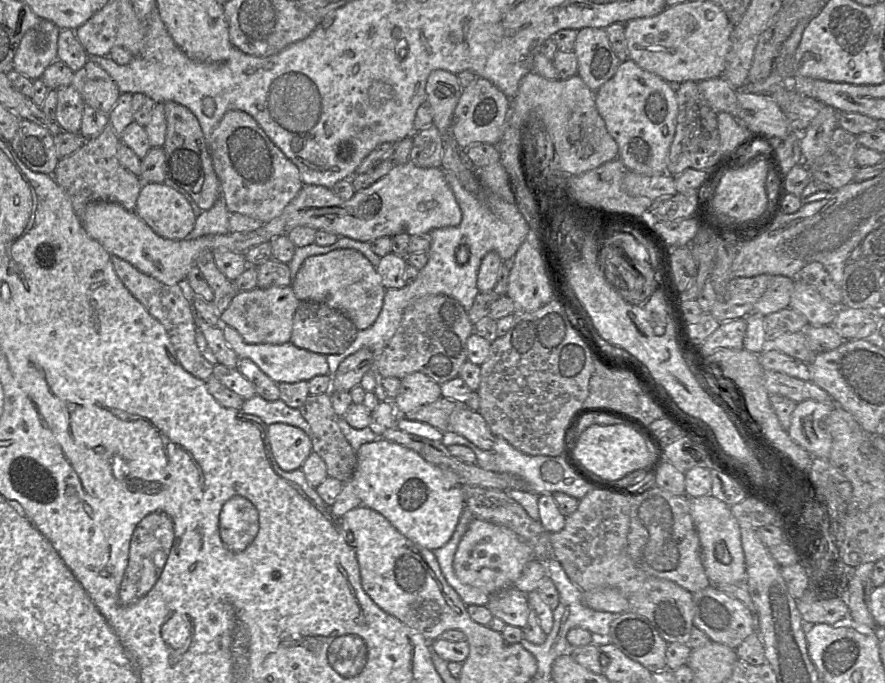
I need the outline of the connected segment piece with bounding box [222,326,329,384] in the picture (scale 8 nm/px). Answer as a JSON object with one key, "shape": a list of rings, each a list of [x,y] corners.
{"shape":[[[222,326],[226,343],[237,354],[238,358],[246,358],[253,361],[267,376],[278,383],[295,383],[310,381],[321,375],[328,375],[329,365],[326,356],[298,348],[290,341],[284,344],[247,344],[241,335],[232,327]]]}

